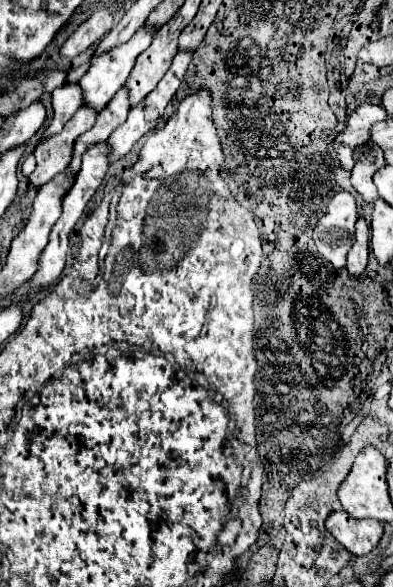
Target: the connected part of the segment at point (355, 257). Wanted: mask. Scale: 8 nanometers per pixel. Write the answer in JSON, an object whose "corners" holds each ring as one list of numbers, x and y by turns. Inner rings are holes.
{"corners":[[363,217,357,219,357,231,355,231,355,243,347,253,347,271,351,275,361,275,367,267,369,257,369,225]]}

